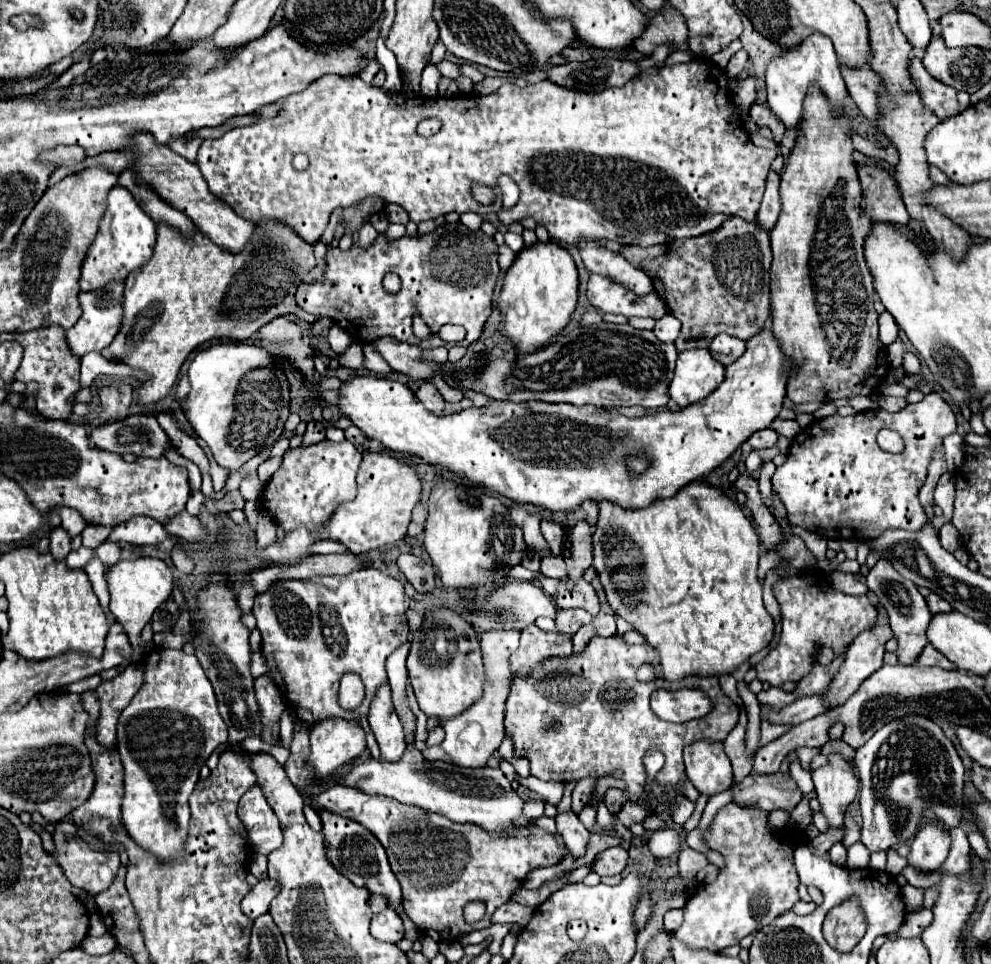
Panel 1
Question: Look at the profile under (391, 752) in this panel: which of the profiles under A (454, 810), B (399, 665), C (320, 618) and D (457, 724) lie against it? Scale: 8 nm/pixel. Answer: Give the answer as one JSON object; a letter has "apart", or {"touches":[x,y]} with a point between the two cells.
{"A":{"touches":[394,762]},"B":{"touches":[397,715]},"C":{"touches":[374,696]},"D":"apart"}

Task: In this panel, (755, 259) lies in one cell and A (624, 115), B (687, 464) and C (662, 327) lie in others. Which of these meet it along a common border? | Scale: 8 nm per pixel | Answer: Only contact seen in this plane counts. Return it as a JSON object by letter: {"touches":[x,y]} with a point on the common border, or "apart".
{"A":{"touches":[691,236]},"B":{"touches":[754,334]},"C":{"touches":[678,321]}}

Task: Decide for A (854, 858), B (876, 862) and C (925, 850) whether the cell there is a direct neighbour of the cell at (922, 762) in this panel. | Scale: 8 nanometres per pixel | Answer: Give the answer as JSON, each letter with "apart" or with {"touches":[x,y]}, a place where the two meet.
{"A":{"touches":[865,846]},"B":{"touches":[879,850]},"C":{"touches":[915,835]}}

